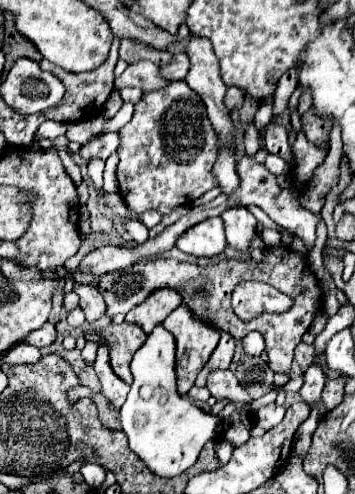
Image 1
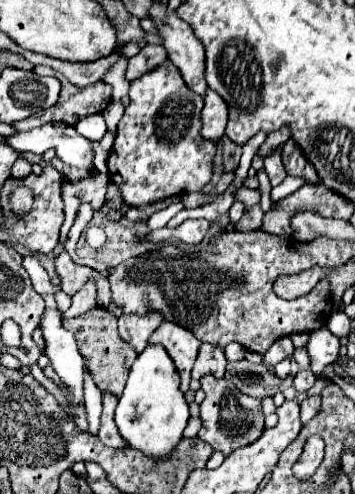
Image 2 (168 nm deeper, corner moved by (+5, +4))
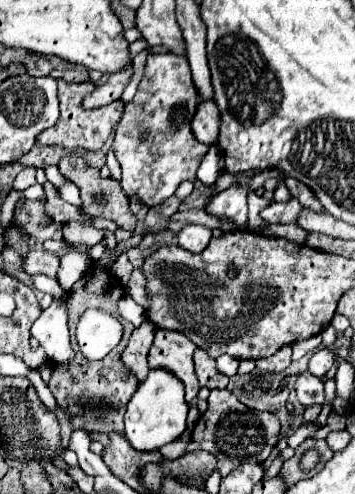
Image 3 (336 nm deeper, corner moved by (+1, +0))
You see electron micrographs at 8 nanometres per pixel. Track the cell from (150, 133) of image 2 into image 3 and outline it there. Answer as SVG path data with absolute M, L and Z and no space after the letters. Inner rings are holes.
M149 54L145 76L143 76L139 90L133 96L133 100L125 104L125 112L121 116L121 122L115 130L115 140L113 140L115 158L123 170L121 186L127 194L135 194L147 206L157 206L163 200L167 200L169 196L173 196L177 186L183 180L195 182L195 172L197 172L203 156L209 150L209 146L197 142L197 138L191 132L189 122L195 114L195 108L197 108L197 92L195 92L193 82L191 82L191 70L189 70L187 58L177 56L177 54ZM143 130L149 130L149 136L145 142L139 140Z

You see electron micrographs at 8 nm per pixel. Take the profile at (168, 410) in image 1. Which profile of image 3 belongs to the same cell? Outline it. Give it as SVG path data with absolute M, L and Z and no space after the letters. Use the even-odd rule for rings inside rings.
M151 370L147 380L139 384L137 392L127 404L125 412L125 438L135 450L149 452L157 450L185 432L185 418L187 418L187 402L183 398L183 384L171 374L163 370Z

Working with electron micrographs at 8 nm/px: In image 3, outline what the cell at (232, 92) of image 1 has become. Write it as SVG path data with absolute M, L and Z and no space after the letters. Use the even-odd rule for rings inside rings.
M213 100L197 104L197 112L191 120L191 132L193 136L203 144L215 144L219 136L219 108Z

